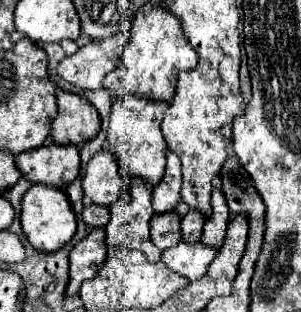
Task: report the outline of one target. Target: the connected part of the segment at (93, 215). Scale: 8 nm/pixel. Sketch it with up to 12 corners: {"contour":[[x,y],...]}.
{"contour":[[88,204],[82,218],[90,226],[106,226],[110,208]]}

